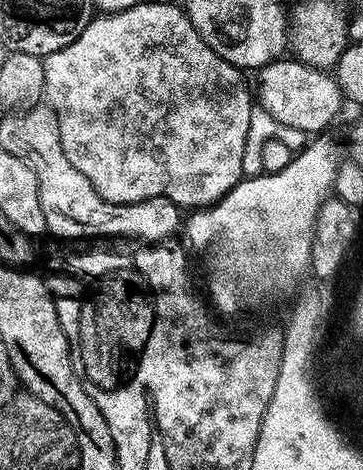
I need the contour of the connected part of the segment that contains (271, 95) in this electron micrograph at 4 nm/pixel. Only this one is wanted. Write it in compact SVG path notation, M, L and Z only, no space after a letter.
M284 56L278 60L272 60L269 64L265 64L257 72L259 78L259 94L257 90L257 102L265 112L283 125L289 128L303 129L307 135L315 136L330 124L334 118L340 117L340 107L344 105L345 99L339 92L339 86L335 83L334 77L326 70L318 70L315 67L306 66L291 56Z

